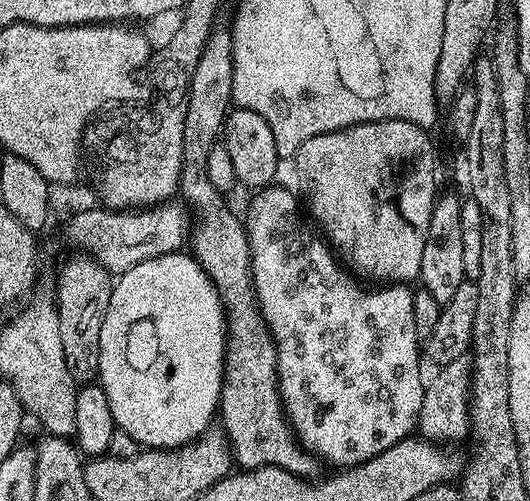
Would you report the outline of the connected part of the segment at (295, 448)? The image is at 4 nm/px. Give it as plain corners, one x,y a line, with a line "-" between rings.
216,26
211,30
211,36
205,42
203,47
203,53
201,58
197,62
197,70
193,74
191,79
191,85
189,86
189,102
187,103
187,109
185,110
185,138
181,138
181,178
179,179
179,191
178,195
181,197
182,203
186,205
188,209
193,213
194,224
193,231
189,236
189,248
193,253
195,261
201,265
205,270
205,274
213,282
213,286
217,290
217,294
221,298
223,303
223,310
227,314
227,355
223,362
223,393
219,395
219,410
218,415
223,416
221,421
221,427
227,434
227,441
231,443
231,454
234,463
238,465
240,469
250,470
252,468
263,468
268,464
269,466
277,466
281,470
289,470
295,476
302,476
304,478
314,477
314,472
321,467
320,461
316,457
312,456
302,444
299,443
299,439
296,438
294,430
291,425
287,422
287,414
283,411
283,400
279,397
279,363
277,362
277,350
275,349
275,340
271,336
269,326
265,322
265,318
261,314
259,309
259,300
255,297
255,283
251,277
251,247
249,246
249,240
245,231
245,224
242,219
239,220
231,213
231,208
226,204
224,193
217,190
217,186
213,186
213,182
209,182
209,150
213,150
215,144
220,143
223,134
223,124
227,121
227,114
233,107
233,101
231,95
233,94
233,74
235,73
235,63
233,62
233,42
231,41
230,31
226,27

